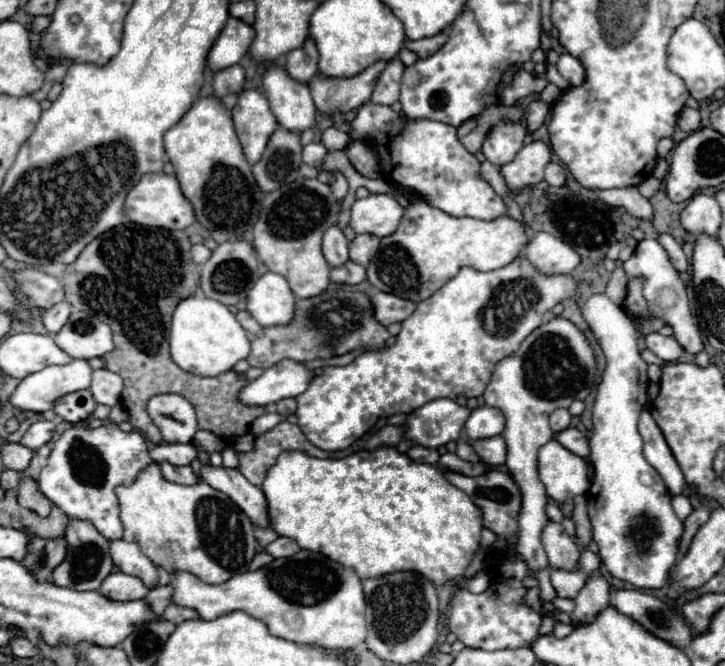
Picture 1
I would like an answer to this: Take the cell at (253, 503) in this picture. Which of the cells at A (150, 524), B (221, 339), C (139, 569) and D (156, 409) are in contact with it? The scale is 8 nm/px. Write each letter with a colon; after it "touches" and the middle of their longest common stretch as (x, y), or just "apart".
A: touches (229, 498)
B: apart
C: apart
D: apart

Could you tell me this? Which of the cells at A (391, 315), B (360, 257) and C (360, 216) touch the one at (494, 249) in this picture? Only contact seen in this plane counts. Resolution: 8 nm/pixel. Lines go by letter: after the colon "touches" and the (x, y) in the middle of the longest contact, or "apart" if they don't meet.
A: touches (396, 295)
B: touches (376, 252)
C: touches (397, 227)

